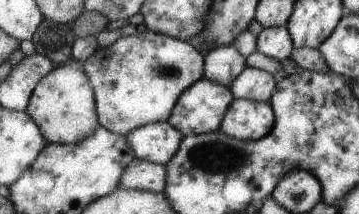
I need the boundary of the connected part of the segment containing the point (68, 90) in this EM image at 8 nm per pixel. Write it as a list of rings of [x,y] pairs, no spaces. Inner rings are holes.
[[[65,64],[48,74],[35,89],[27,112],[36,120],[47,143],[72,145],[83,142],[99,125],[95,110],[94,89],[79,66]]]

